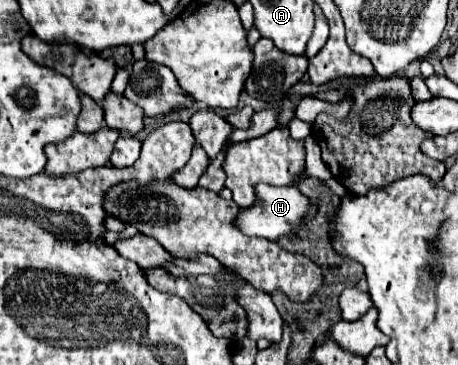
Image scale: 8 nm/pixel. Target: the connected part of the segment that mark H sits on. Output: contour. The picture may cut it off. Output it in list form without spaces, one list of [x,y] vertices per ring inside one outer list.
[[[257,183],[255,195],[257,195],[257,203],[247,209],[241,209],[233,221],[245,235],[277,241],[281,235],[285,235],[285,231],[293,231],[293,227],[301,227],[301,219],[309,209],[309,201],[301,195],[297,187],[273,187],[273,185]]]

